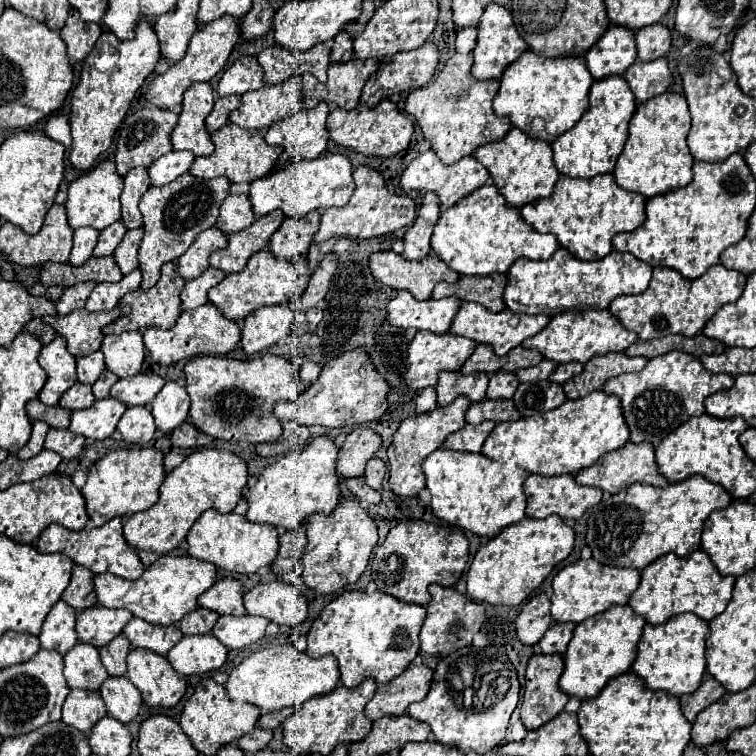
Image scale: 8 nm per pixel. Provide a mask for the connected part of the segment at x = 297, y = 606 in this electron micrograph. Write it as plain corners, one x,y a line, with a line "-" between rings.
266,582
248,590
244,596
248,614
264,616
276,624
298,626
308,616
308,600
288,582

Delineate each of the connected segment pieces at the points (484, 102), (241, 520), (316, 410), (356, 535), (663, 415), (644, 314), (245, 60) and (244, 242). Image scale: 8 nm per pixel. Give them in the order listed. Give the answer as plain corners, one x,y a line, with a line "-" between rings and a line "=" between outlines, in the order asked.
454,54
428,86
410,92
406,98
406,112
418,120
424,136
432,142
432,148
444,164
454,164
484,142
504,138
512,128
508,116
496,116
492,110
492,98
498,92
500,82
476,80
470,74
470,68
472,54
=
206,510
196,524
190,528
188,536
188,554
212,562
216,568
224,568
230,572
254,574
262,566
270,566
278,552
278,532
268,524
254,524
246,520
242,514
222,514
218,510
=
354,348
344,352
342,356
332,358
320,372
318,380
308,386
298,400
288,402
280,400
274,406
274,416
280,422
294,420
304,426
320,424
326,428
342,428
350,424
366,424
372,420
380,420
388,410
388,394
390,386
386,378
374,370
374,362
364,348
=
354,498
342,500
330,516
322,516
322,512
316,512
314,516
310,516
306,528
308,544
300,560
304,566
302,580
318,594
334,594
340,592
344,586
354,584
366,570
370,554
378,546
376,520
372,520
370,514
=
674,350
648,360
644,370
620,374
604,384
604,392
616,394
622,402
622,412
630,428
632,442
652,442
654,446
666,438
674,428
684,424
690,416
704,414
704,400
718,392
732,388
734,378
728,374
714,374
702,366
696,356
=
714,264
706,274
694,280
684,278
672,268
654,268
654,276
646,292
636,296
622,294
610,304
608,310
622,322
624,328
636,332
640,340
662,338
668,334
696,336
720,306
734,302
742,294
744,284
746,276
730,268
726,270
724,264
=
242,56
224,72
218,84
218,94
228,96
228,94
244,94
250,90
258,90
264,86
262,74
264,74
262,66
254,56
=
274,210
266,216
256,218
252,222
252,226
236,232
236,234
230,234
228,236
228,246
210,256
210,266
220,268
226,274
244,270
250,256
268,246
270,236
280,228
284,218
286,218
284,212

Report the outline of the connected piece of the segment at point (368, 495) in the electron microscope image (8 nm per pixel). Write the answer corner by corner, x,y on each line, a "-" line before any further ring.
360,476
360,478
350,478
350,480
344,480
346,488
364,504
378,504
380,502
380,492
372,490
366,480

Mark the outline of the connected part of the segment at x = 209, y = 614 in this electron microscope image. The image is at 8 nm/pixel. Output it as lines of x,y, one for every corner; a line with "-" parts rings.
196,608
194,612
188,612
178,626
184,634
208,634
216,624
216,620
218,620
218,614
214,610

